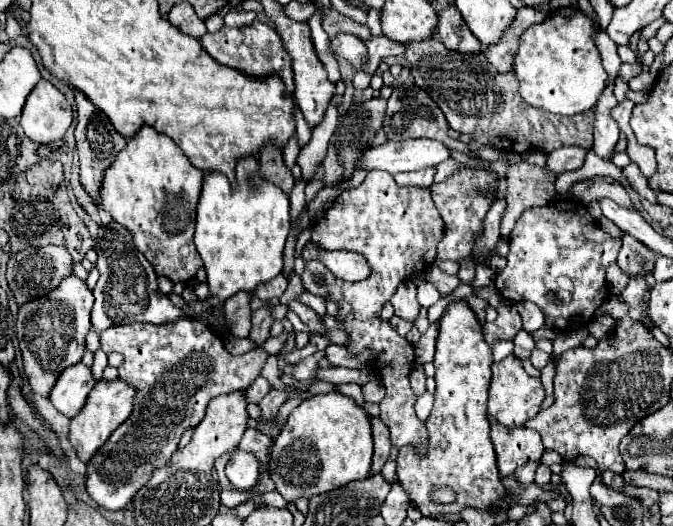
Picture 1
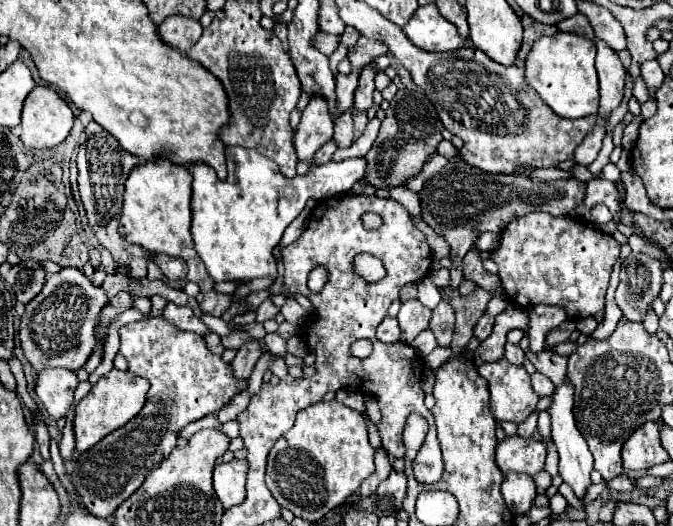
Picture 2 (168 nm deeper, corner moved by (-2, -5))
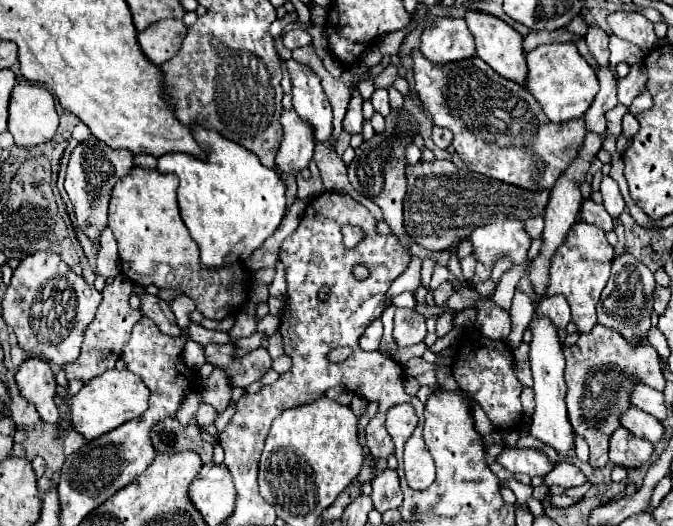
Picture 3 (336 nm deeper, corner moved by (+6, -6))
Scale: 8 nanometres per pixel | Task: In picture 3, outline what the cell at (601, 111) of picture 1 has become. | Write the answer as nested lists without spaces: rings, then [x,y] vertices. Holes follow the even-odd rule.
[[[590,24],[586,36],[584,36],[590,52],[594,54],[594,58],[600,62],[600,68],[608,66],[608,34],[598,26],[598,24]]]

